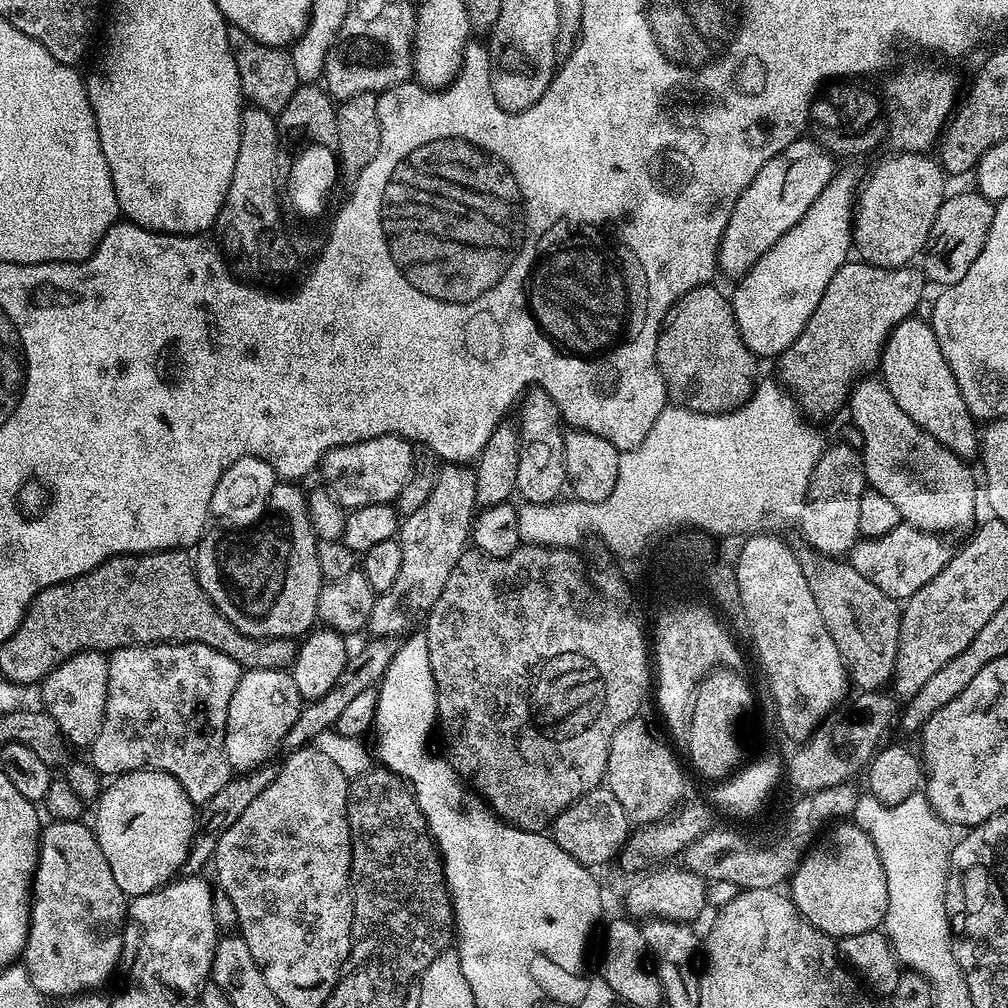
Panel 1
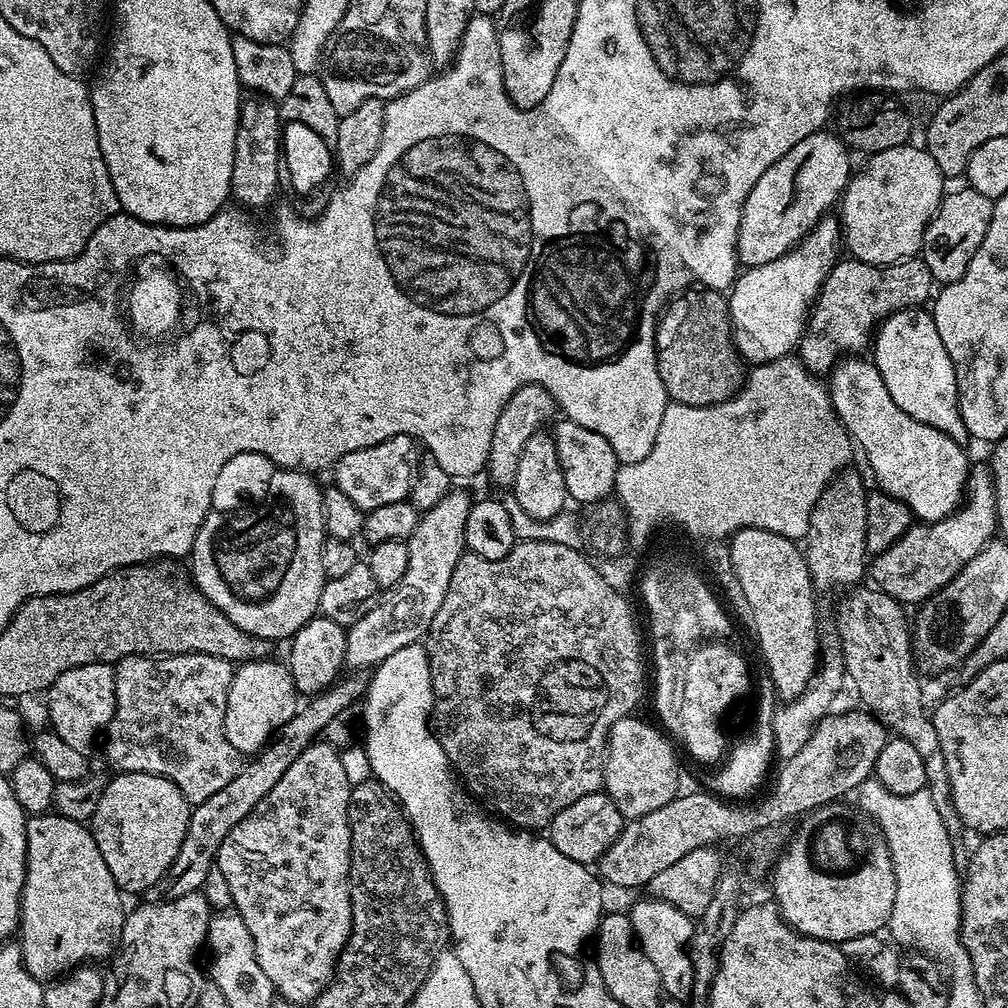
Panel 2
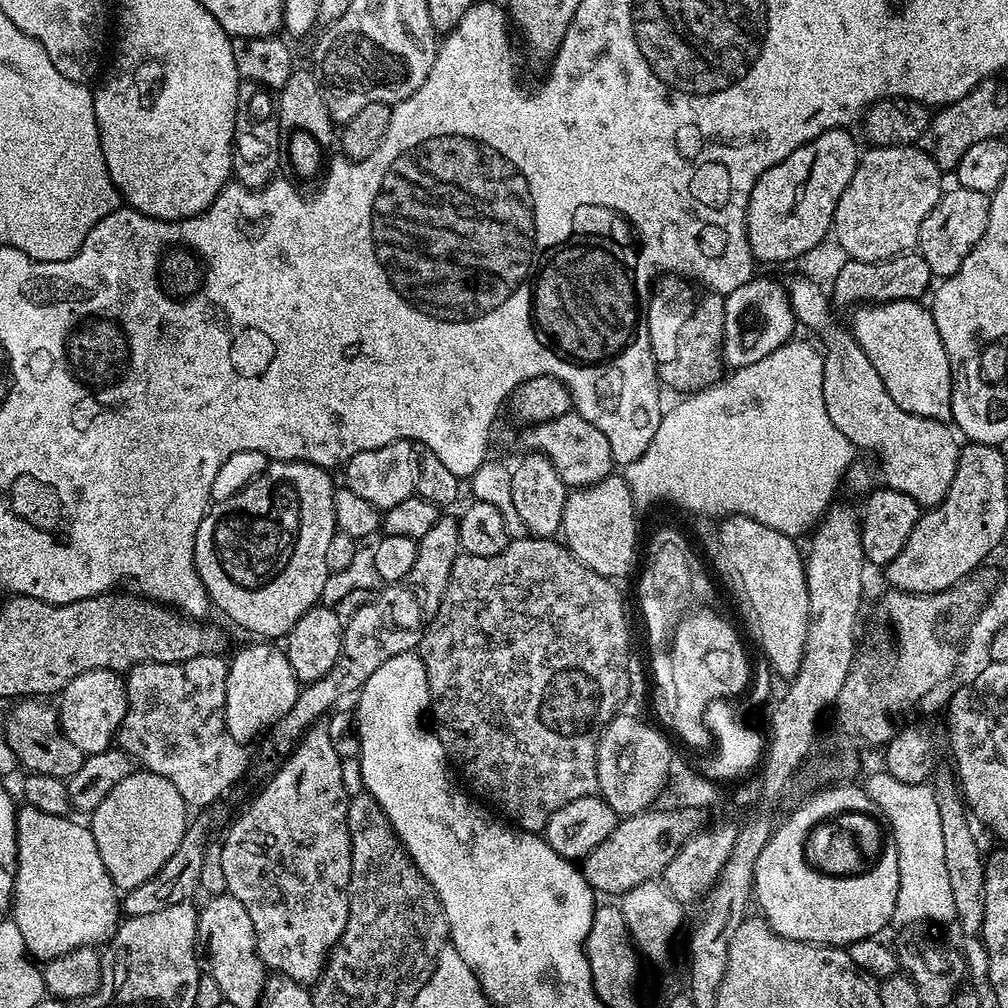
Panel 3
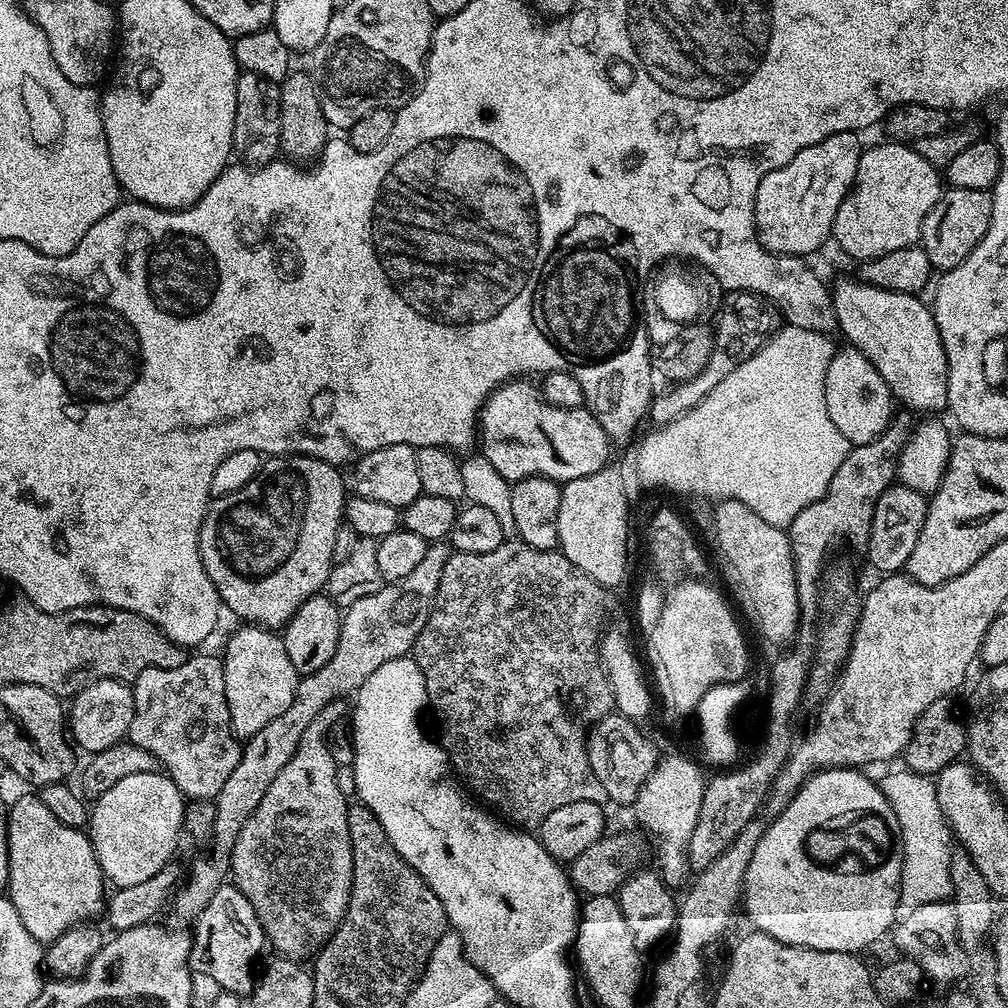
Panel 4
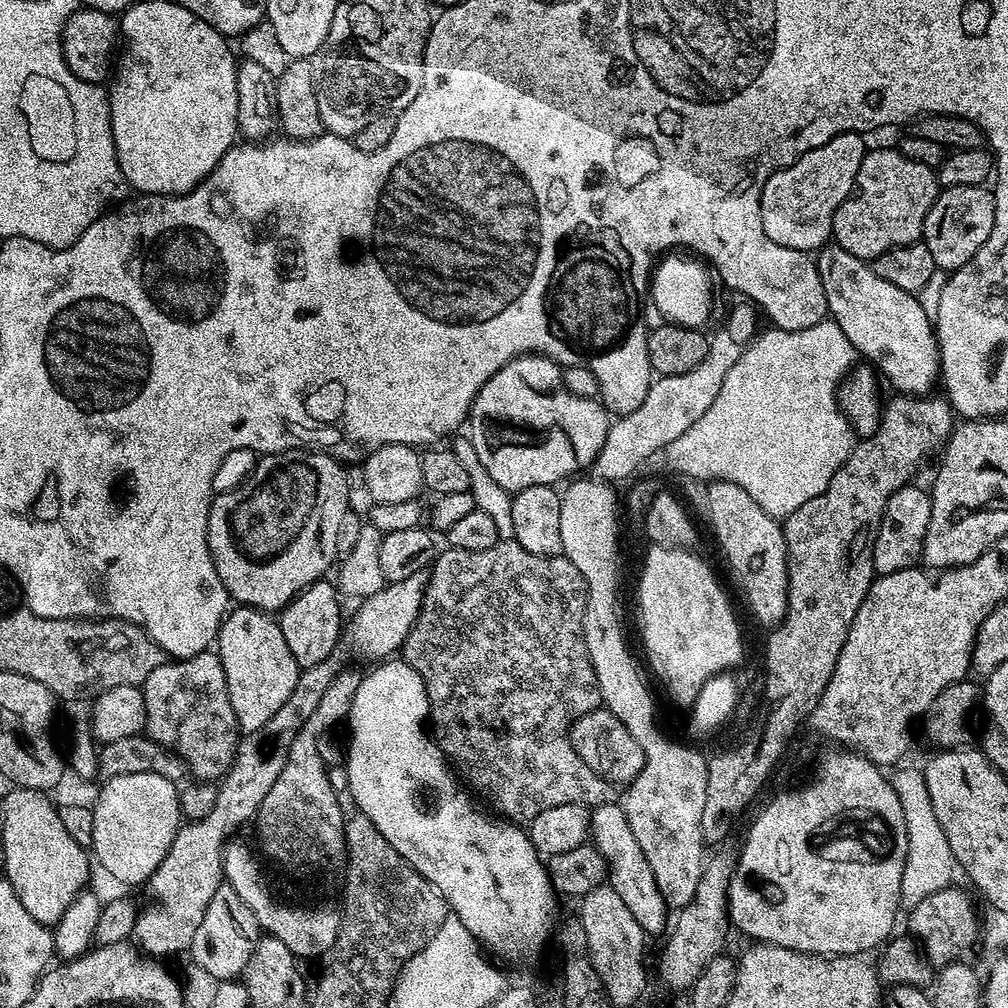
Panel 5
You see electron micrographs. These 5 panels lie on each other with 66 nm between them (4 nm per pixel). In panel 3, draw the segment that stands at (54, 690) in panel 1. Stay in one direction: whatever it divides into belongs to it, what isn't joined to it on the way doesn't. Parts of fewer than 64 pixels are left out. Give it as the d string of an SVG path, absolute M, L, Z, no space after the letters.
M105 668L86 670L86 674L78 674L73 680L68 681L63 692L59 693L59 700L60 729L66 734L66 738L70 738L70 742L74 742L74 746L78 746L78 750L82 750L85 756L93 756L113 747L114 737L120 729L121 722L126 718L128 709L128 689L125 677L121 673Z

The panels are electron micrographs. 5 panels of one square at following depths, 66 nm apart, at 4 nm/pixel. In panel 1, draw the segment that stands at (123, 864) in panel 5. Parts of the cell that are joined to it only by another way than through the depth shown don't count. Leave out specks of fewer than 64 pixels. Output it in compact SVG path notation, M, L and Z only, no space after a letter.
M126 772L109 784L94 804L94 831L106 862L110 862L110 874L114 874L114 882L125 897L157 892L183 869L196 836L197 805L165 772Z

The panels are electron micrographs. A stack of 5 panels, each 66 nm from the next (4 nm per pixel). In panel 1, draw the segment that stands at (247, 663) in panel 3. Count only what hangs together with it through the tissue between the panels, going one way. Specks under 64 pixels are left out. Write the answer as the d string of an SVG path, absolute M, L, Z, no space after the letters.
M291 671L244 672L234 690L234 698L230 698L230 710L224 727L224 749L230 766L237 773L265 767L271 761L268 759L276 744L278 748L278 742L283 741L290 726L294 724L294 718L298 718L301 707L298 686L294 686Z

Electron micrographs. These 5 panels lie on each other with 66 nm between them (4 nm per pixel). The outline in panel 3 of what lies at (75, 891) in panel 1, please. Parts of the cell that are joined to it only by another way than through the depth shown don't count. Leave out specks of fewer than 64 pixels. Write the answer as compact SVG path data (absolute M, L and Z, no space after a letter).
M27 806L16 813L16 877L10 919L18 926L22 942L26 942L29 957L40 962L75 948L103 945L116 935L116 926L122 919L122 900L102 862L102 854L98 854L92 829L87 823L79 824L72 819L71 815L42 814L42 810Z

